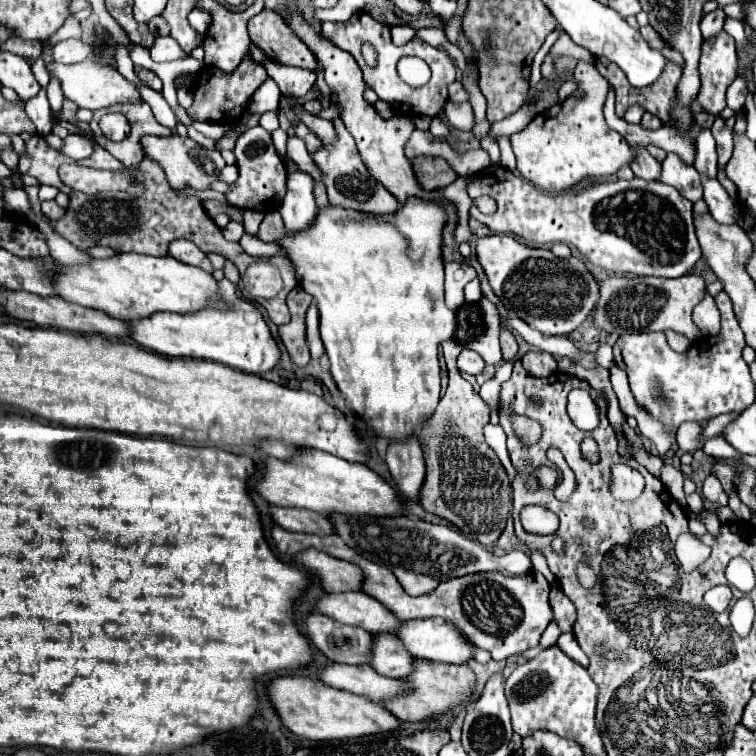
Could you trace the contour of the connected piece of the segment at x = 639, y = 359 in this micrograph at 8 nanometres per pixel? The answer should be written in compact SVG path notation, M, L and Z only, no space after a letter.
M720 291L714 299L722 315L720 333L694 341L684 353L672 351L664 333L626 333L613 346L614 363L628 373L636 403L670 433L676 433L684 421L708 421L722 413L744 411L754 403L754 383L742 359L744 335L734 317L730 297Z

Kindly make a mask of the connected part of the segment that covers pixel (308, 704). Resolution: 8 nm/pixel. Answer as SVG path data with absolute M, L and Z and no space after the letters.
M278 677L270 683L268 695L282 719L282 723L296 735L312 741L334 741L334 739L356 739L378 733L394 733L400 729L400 721L382 705L376 705L370 699L360 695L346 693L314 681L308 677Z

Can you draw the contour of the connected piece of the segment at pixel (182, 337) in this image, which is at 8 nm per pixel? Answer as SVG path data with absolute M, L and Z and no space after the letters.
M228 279L220 281L220 295L226 303L232 303L234 309L204 309L190 315L180 313L154 313L148 319L136 321L130 325L130 337L160 355L168 357L192 357L192 359L208 359L230 365L244 373L262 375L272 371L280 363L280 349L274 341L262 313L248 301L236 295L236 285Z

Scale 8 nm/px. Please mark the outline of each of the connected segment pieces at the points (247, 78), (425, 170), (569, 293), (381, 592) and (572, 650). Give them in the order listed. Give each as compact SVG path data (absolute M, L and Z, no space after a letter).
M246 53L246 59L242 59L242 63L226 73L226 71L218 71L216 67L204 67L200 69L200 83L194 91L194 103L188 109L188 113L196 119L196 121L212 121L212 123L236 123L234 119L240 119L240 115L244 113L244 109L248 107L250 97L254 95L254 91L268 79L266 71L262 69L260 63L256 63L252 59L250 53Z
M438 157L412 159L412 169L424 191L444 189L458 177L456 171L444 159L438 159Z
M510 235L480 237L476 253L504 307L544 335L572 333L598 303L600 285L580 257L562 259L550 249L532 249Z
M274 525L272 537L276 541L276 547L282 555L292 557L296 549L318 549L332 557L346 559L350 563L356 563L364 571L364 587L362 591L370 597L384 603L398 619L430 619L430 617L442 617L450 623L454 623L468 641L478 645L480 649L486 649L492 653L492 659L508 659L510 655L524 653L530 647L536 647L546 625L552 621L552 607L548 601L550 595L550 583L540 575L540 571L530 571L528 575L510 577L502 575L498 571L494 573L474 573L466 577L448 579L438 585L436 591L422 597L410 597L398 579L386 569L378 567L376 563L370 563L368 559L362 559L354 549L346 547L338 535L318 537L318 535L306 535L306 533L290 533L282 527Z
M562 633L560 639L558 639L558 647L560 647L570 659L574 659L576 663L580 663L582 667L588 667L588 657L586 657L586 653L578 647L578 641L574 639L572 633Z

